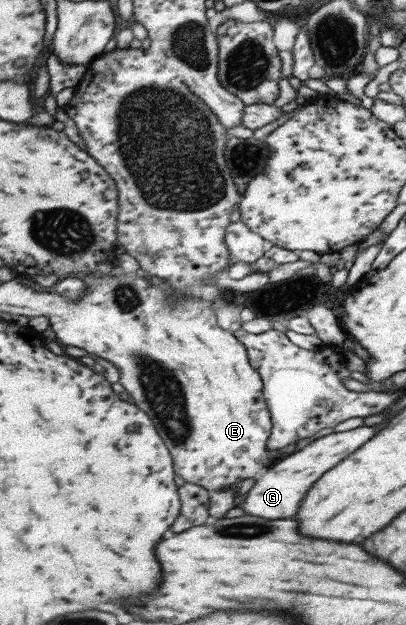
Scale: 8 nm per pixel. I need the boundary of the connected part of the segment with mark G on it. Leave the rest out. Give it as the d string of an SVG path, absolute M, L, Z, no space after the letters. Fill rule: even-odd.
M361 425L342 432L331 432L320 435L310 441L305 447L294 451L284 458L279 458L276 466L272 470L266 470L266 474L254 482L254 486L246 493L244 501L236 504L250 516L260 516L260 518L290 518L296 514L306 490L310 484L314 484L326 470L330 470L334 464L338 464L342 458L358 450L366 440L370 440L380 426Z

